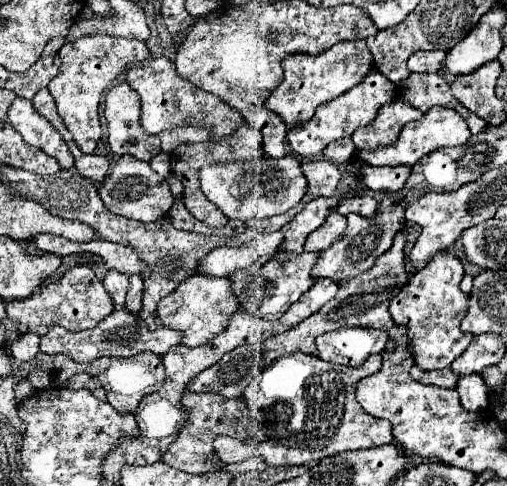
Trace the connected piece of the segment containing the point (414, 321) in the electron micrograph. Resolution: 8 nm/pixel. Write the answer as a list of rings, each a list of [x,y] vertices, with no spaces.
[[[442,251],[422,271],[414,273],[390,303],[390,315],[394,323],[408,327],[414,347],[414,361],[422,371],[450,367],[450,363],[462,355],[472,341],[472,335],[460,329],[460,321],[468,311],[468,295],[460,289],[462,277],[464,267],[460,259]]]

